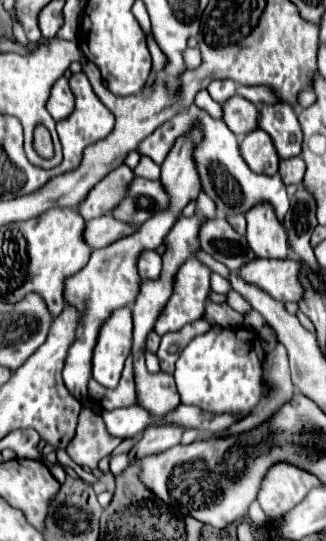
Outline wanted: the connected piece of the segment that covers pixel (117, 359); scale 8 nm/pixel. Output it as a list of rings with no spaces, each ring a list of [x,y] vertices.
[[[124,306],[112,312],[112,316],[108,316],[108,320],[104,320],[100,328],[96,348],[92,350],[92,378],[106,388],[116,388],[120,372],[124,368],[124,360],[130,354],[130,348],[132,348],[132,310]]]

